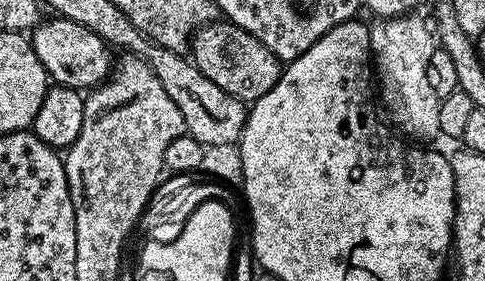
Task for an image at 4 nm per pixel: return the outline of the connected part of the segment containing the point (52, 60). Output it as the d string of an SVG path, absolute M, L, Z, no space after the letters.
M63 18L51 19L41 19L30 32L34 54L38 54L38 62L42 62L49 77L61 88L91 90L97 84L104 83L114 63L109 45L98 34L86 30L86 26L78 26L78 22Z

